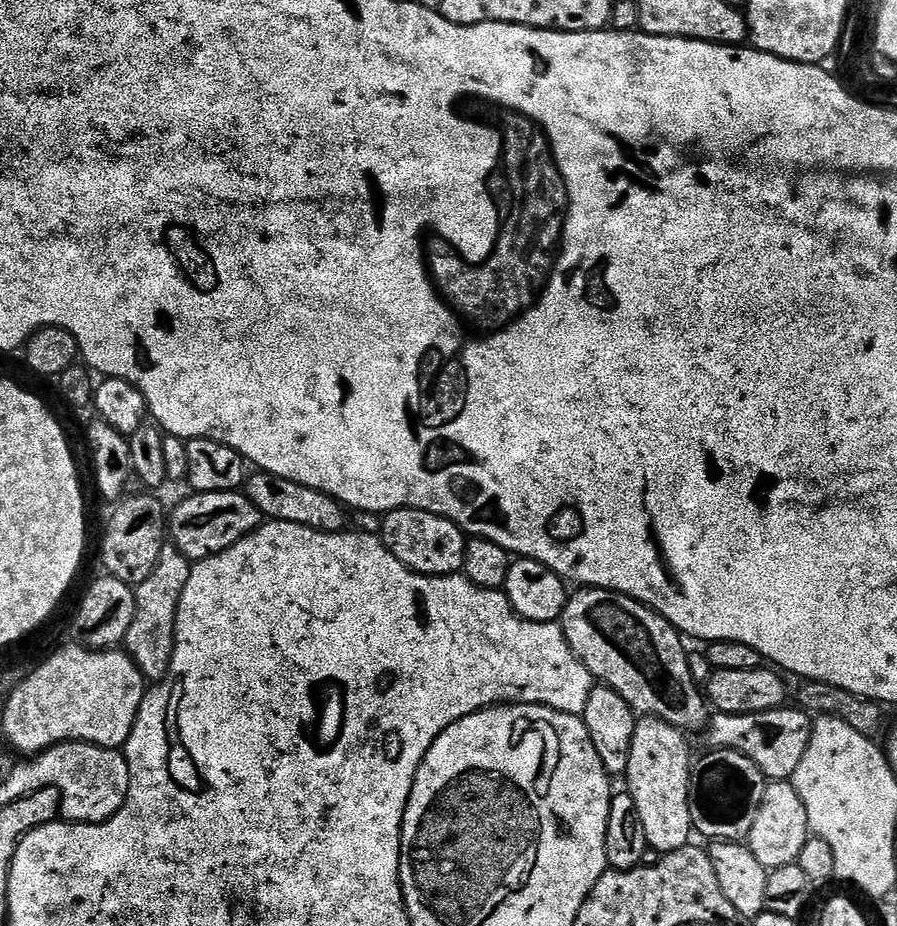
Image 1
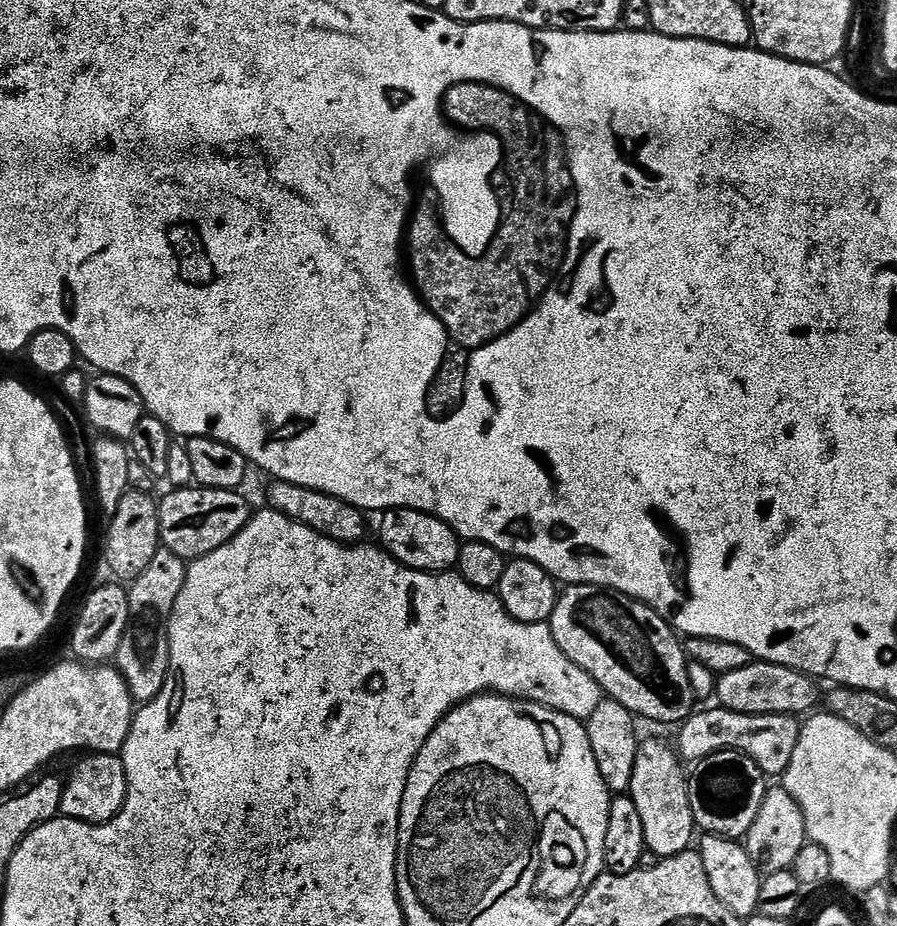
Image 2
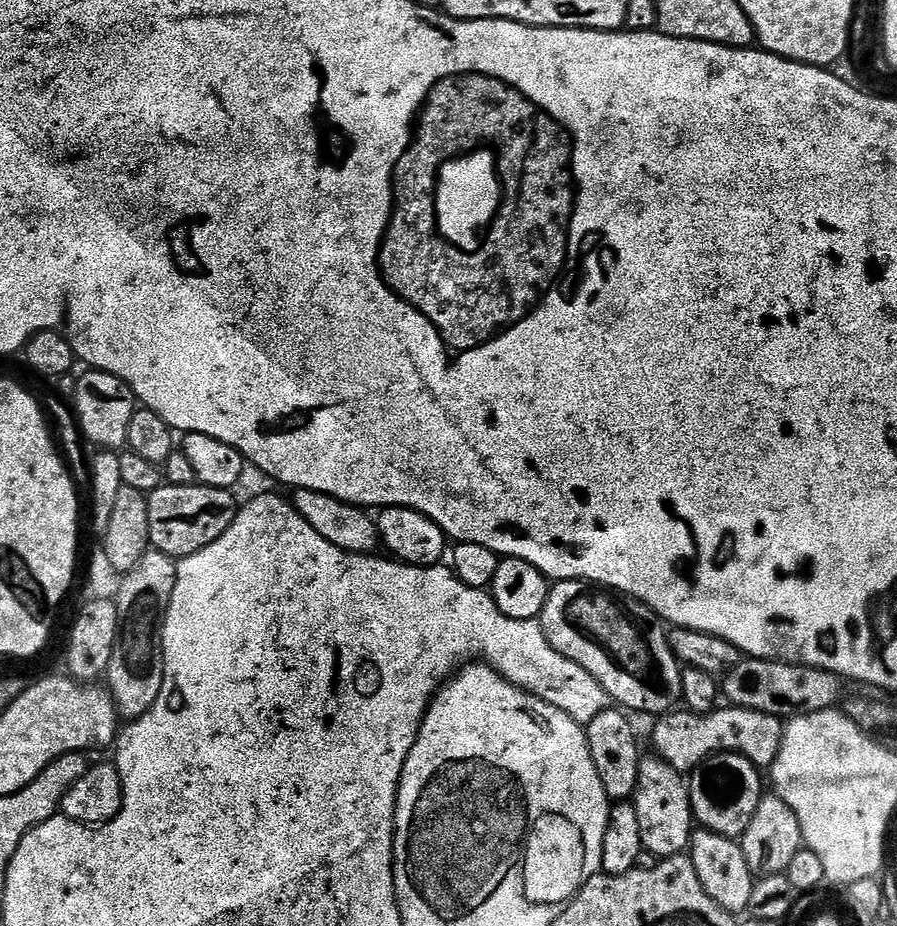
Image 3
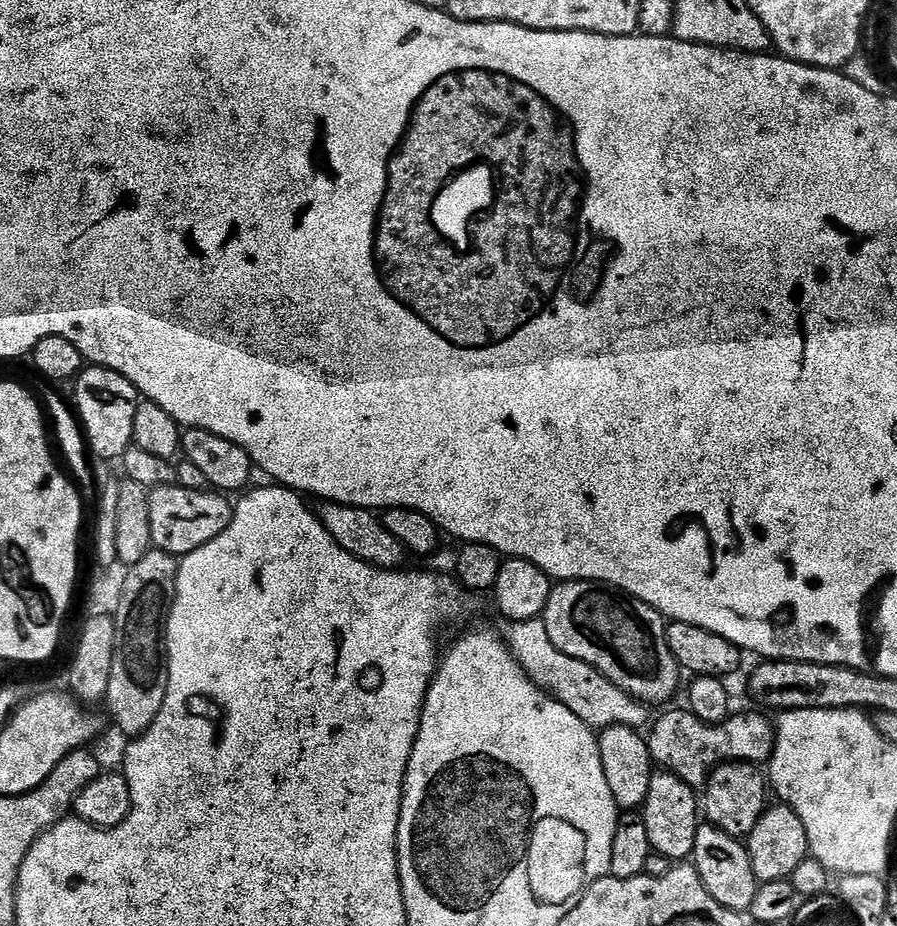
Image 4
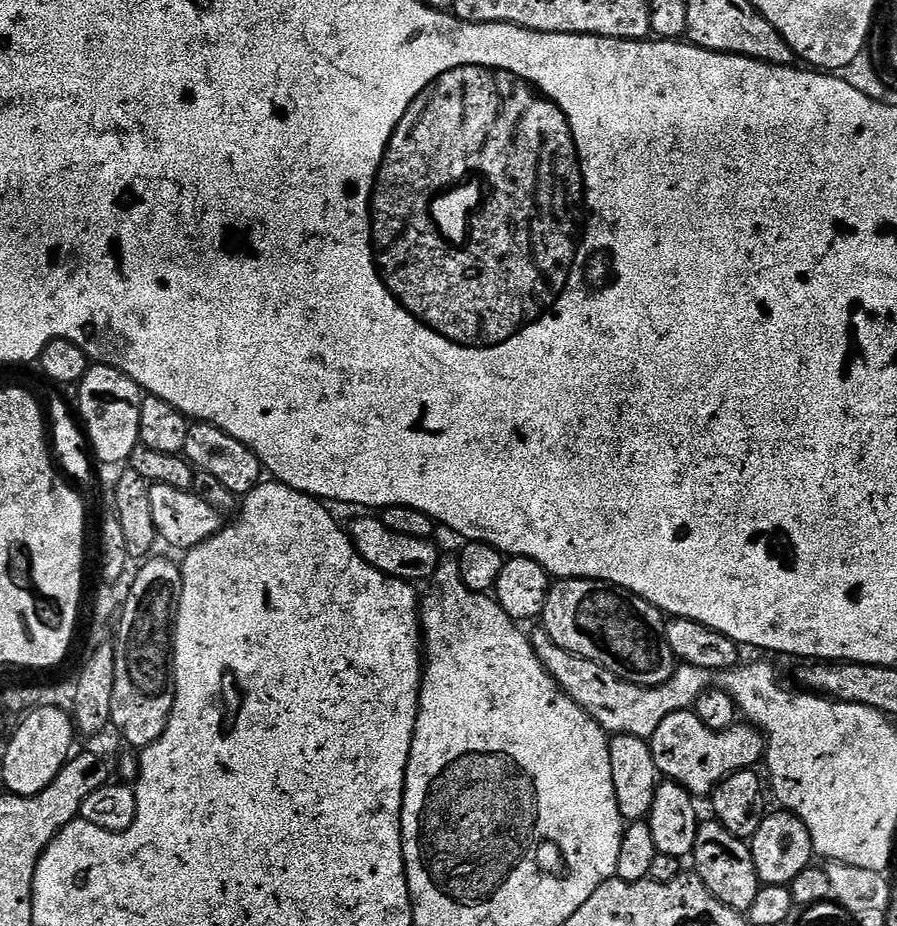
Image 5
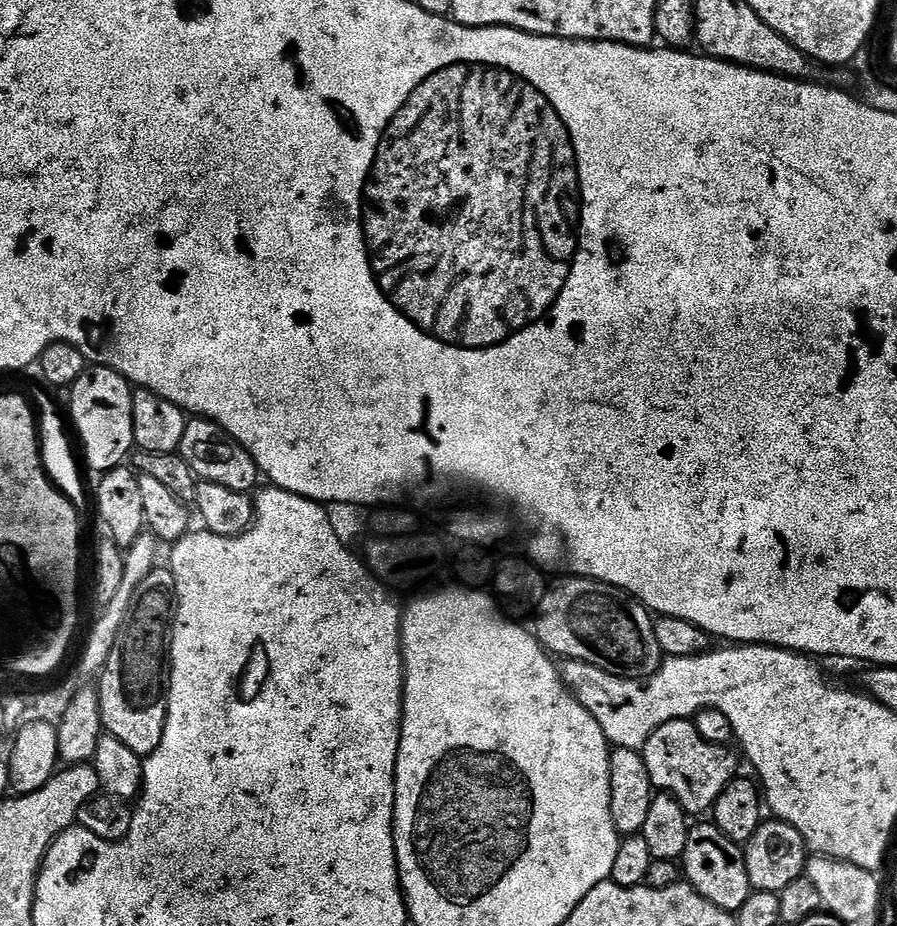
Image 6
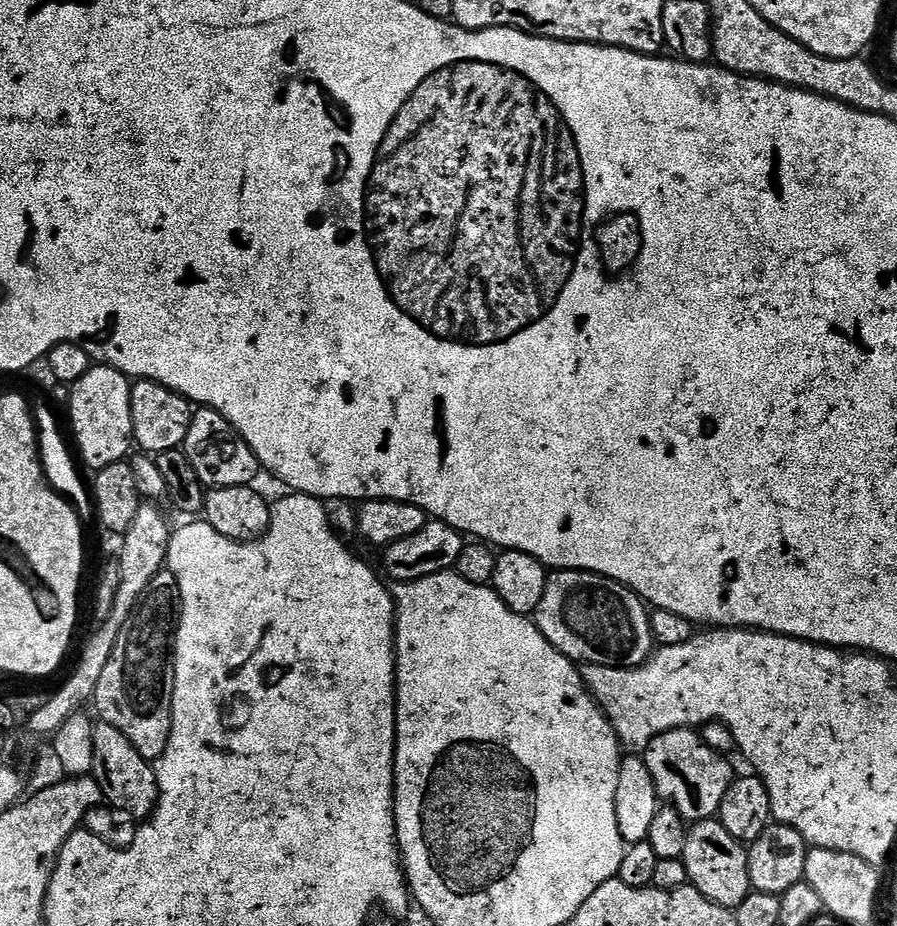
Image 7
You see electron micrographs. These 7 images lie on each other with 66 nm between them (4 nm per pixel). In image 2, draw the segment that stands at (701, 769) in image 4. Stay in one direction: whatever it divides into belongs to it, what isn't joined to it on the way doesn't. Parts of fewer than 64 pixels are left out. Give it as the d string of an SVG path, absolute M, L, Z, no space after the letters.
M713 706L709 712L693 711L679 725L674 747L684 762L704 760L715 752L741 752L763 770L765 777L779 777L788 768L788 759L800 735L797 717L778 714L738 714L729 708Z

